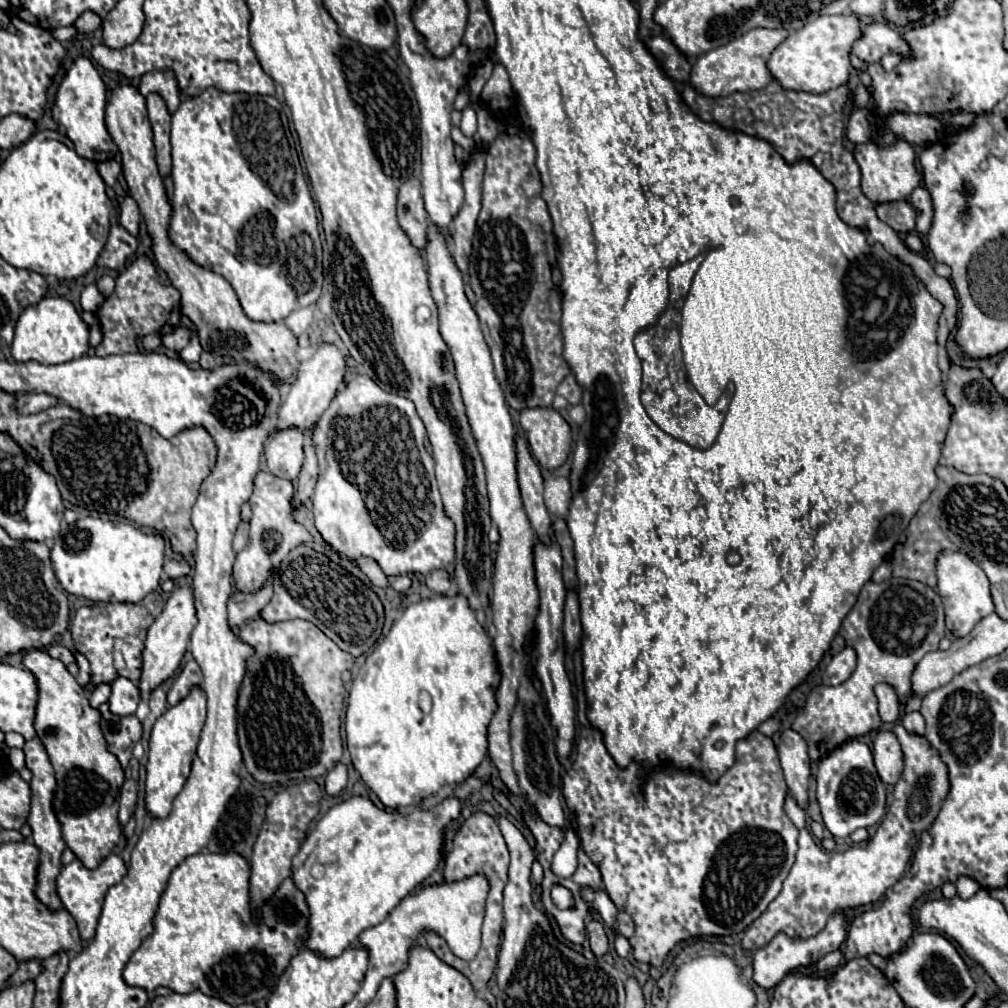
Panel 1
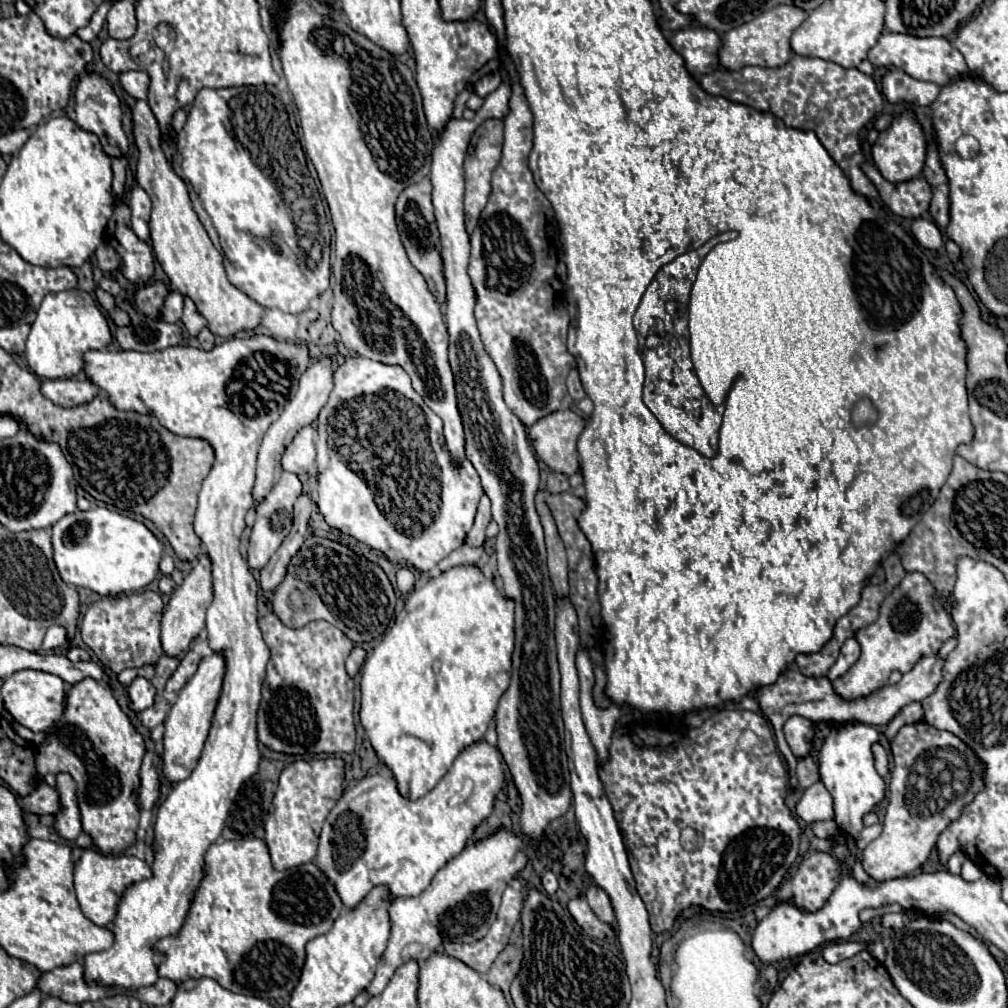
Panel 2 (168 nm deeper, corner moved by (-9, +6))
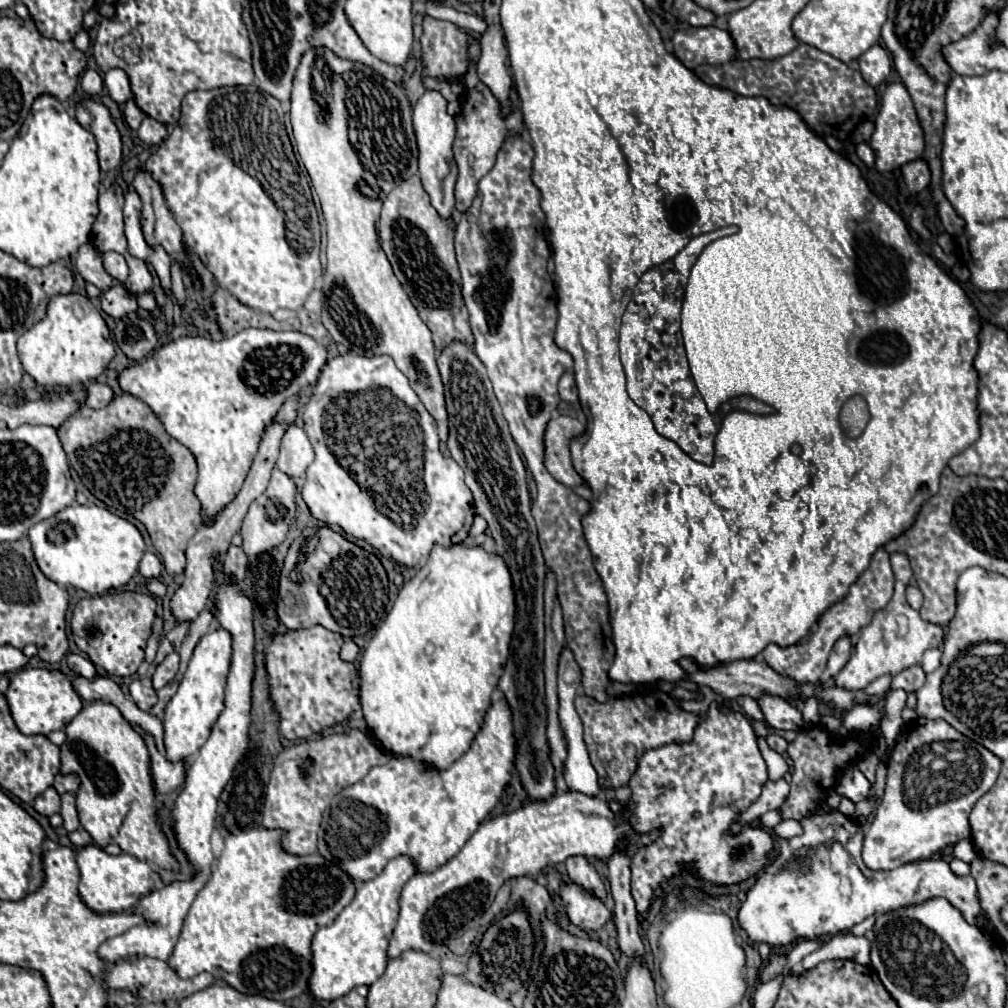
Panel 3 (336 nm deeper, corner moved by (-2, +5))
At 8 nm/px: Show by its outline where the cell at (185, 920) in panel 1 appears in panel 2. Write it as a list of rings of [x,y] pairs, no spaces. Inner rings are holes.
[[[241,836],[213,843],[205,857],[205,879],[191,903],[185,925],[175,937],[167,937],[157,943],[157,951],[167,955],[167,961],[159,965],[159,977],[167,977],[171,981],[211,977],[233,993],[253,995],[267,1001],[285,999],[299,983],[301,969],[305,965],[307,941],[327,933],[333,919],[337,919],[343,909],[345,907],[341,897],[335,893],[335,885],[327,881],[327,875],[315,863],[277,871],[263,839]]]

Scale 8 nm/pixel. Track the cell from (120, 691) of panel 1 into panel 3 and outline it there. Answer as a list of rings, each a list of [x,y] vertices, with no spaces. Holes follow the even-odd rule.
[[[134,680],[134,682],[130,684],[130,696],[132,696],[134,704],[136,704],[140,710],[144,710],[144,712],[148,712],[148,710],[158,702],[156,690],[154,690],[152,686],[140,682],[140,680]]]

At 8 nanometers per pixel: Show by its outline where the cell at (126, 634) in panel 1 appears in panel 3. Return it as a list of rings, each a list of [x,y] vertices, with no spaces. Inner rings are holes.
[[[120,592],[120,594],[106,594],[106,596],[92,596],[84,598],[76,604],[72,614],[72,638],[76,646],[88,654],[96,668],[104,670],[110,676],[132,676],[136,674],[138,666],[144,662],[144,648],[150,636],[152,620],[156,618],[156,600],[152,596],[136,594],[136,592]]]

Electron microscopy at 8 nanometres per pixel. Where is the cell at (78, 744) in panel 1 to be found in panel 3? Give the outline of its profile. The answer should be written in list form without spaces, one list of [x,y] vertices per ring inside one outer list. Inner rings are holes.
[[[102,700],[84,704],[80,714],[66,726],[66,742],[60,746],[60,762],[60,774],[76,774],[80,778],[80,788],[76,790],[80,826],[100,848],[118,844],[126,854],[160,868],[172,868],[176,864],[154,818],[156,804],[148,772],[148,750],[140,734],[124,722],[116,706]]]

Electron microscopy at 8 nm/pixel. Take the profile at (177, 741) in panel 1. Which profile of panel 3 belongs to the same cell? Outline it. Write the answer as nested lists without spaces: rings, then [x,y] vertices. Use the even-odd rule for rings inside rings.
[[[212,630],[206,634],[200,644],[194,648],[190,664],[184,672],[184,678],[178,686],[174,698],[166,704],[164,710],[164,746],[166,758],[170,762],[182,762],[198,752],[208,740],[210,728],[216,722],[220,710],[224,708],[224,682],[230,668],[230,634],[226,630]]]

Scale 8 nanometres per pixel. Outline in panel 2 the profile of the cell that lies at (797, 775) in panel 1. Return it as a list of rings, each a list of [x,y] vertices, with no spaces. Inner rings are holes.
[[[789,717],[783,725],[785,739],[795,753],[795,757],[805,757],[809,755],[811,741],[813,739],[813,723],[807,721],[805,717]]]

